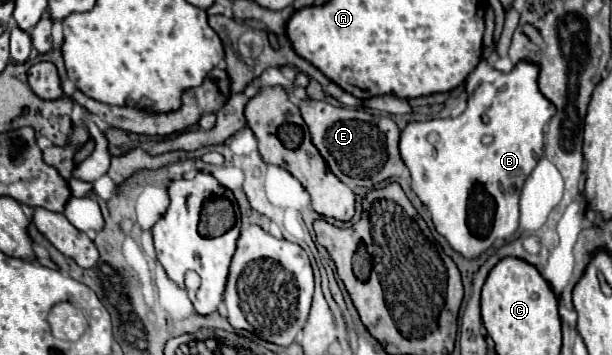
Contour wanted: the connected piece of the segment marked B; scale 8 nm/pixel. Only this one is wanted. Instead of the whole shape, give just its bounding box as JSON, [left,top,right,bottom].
[400,59,556,259]

